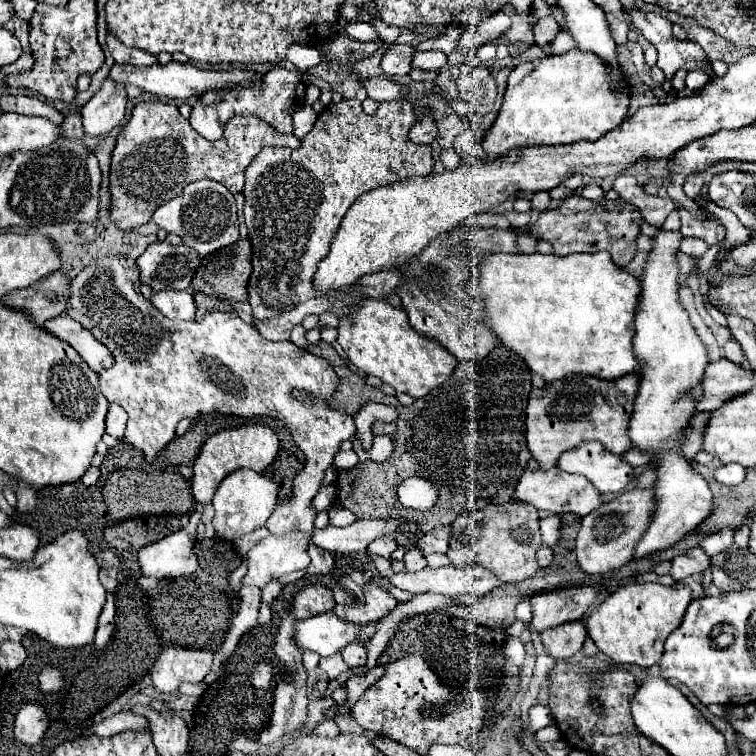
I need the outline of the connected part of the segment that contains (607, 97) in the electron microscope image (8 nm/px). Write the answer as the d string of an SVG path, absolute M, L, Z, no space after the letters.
M578 48L560 54L560 56L548 56L542 60L522 62L518 64L510 76L508 76L508 88L504 94L502 108L498 112L496 122L488 130L484 138L484 150L498 158L504 156L512 148L524 148L524 146L558 146L558 144L570 144L578 140L598 140L606 132L618 128L628 112L630 106L630 88L632 80L622 72L622 84L624 90L612 90L612 76L608 72L608 64L600 60L592 52L580 52Z

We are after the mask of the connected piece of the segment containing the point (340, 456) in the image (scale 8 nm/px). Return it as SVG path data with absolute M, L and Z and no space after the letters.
M340 450L340 452L334 456L334 466L336 466L338 470L350 470L350 468L354 468L356 464L358 464L358 456L356 456L354 450L348 450L348 452Z

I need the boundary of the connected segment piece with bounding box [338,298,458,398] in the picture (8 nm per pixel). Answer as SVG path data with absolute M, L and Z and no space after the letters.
M374 298L364 300L350 318L342 318L338 326L338 344L354 366L382 378L396 392L410 394L412 398L424 398L430 390L444 384L458 364L448 350L436 344L436 340L416 334L402 308L394 308Z

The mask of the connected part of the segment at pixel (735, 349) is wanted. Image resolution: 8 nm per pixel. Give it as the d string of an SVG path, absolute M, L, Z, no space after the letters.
M730 340L726 346L724 346L724 352L726 352L726 358L736 362L738 366L742 366L742 360L744 360L744 352L740 348L740 344L736 340Z

